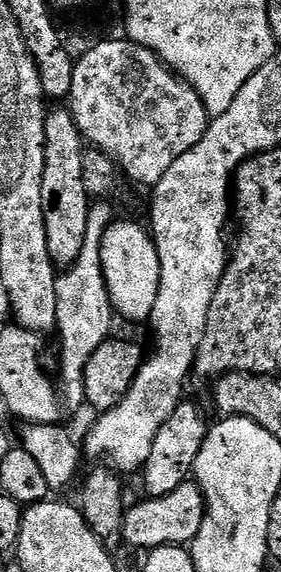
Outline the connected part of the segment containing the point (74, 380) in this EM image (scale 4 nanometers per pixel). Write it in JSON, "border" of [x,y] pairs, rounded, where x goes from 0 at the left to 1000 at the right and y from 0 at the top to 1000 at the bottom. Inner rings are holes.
{"border":[[[306,442],[260,458],[260,465],[221,472],[203,483],[203,575],[199,584],[217,586],[217,607],[231,615],[217,621],[217,642],[231,647],[231,691],[246,698],[299,699],[295,652],[310,645],[310,631],[324,631],[324,617],[367,603],[374,593],[391,591],[409,559],[402,528],[381,505],[381,491],[367,484],[367,456],[356,444]]]}

